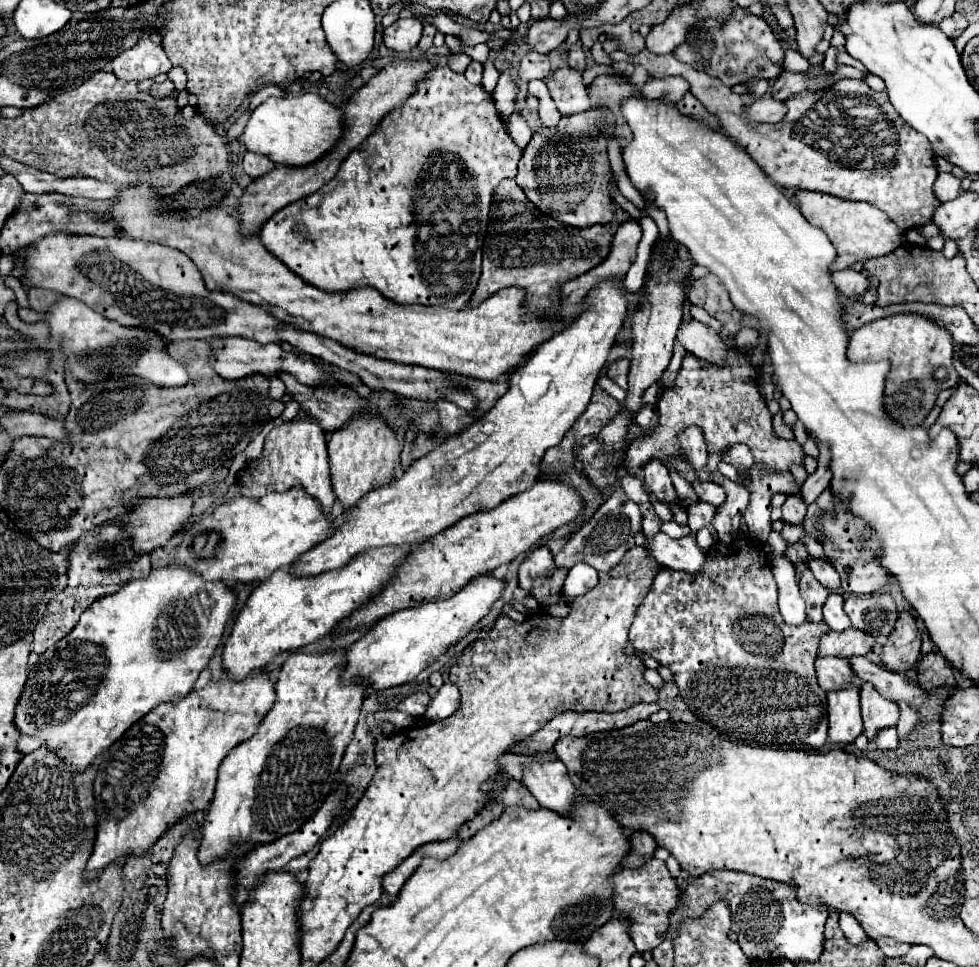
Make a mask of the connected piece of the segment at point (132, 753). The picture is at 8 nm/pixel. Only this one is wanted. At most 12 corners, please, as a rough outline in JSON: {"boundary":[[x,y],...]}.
{"boundary":[[257,670],[163,702],[99,756],[87,878],[205,810],[275,702]]}

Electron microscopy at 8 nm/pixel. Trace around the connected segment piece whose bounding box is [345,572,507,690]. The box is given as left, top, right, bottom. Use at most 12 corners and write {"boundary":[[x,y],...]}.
{"boundary":[[473,576],[397,610],[347,652],[373,690],[411,682],[489,614],[507,582]]}

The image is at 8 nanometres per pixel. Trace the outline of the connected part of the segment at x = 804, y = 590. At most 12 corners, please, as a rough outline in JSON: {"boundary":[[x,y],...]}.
{"boundary":[[801,572],[799,586],[811,622],[821,622],[821,606],[829,590],[811,574]]}

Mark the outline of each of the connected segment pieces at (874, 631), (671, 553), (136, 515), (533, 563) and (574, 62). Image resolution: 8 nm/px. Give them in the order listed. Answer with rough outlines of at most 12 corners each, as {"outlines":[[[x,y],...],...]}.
{"outlines":[[[849,594],[845,614],[875,638],[895,628],[889,594]],[[659,532],[649,552],[665,568],[699,574],[707,552],[693,534],[669,538]],[[193,498],[133,500],[137,552],[165,546],[193,516]],[[547,546],[535,548],[519,568],[519,588],[553,570]],[[579,42],[569,48],[567,62],[585,68],[585,52]]]}

